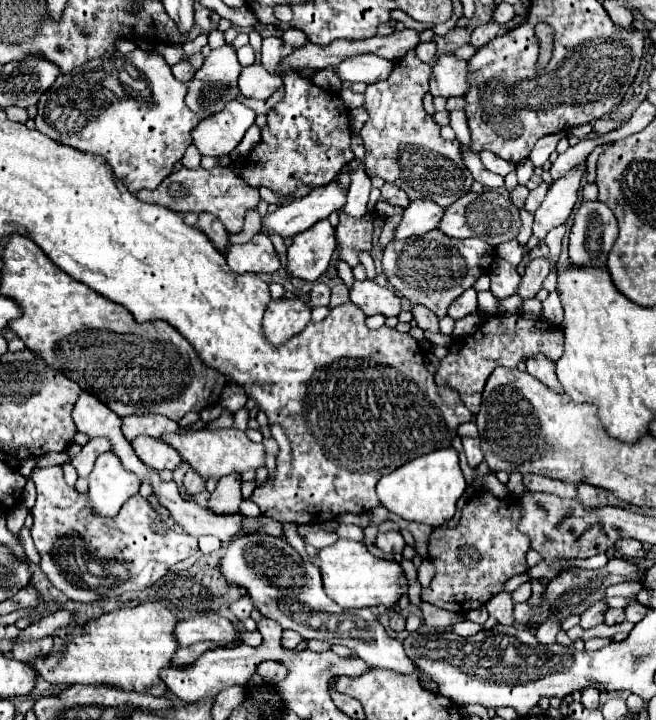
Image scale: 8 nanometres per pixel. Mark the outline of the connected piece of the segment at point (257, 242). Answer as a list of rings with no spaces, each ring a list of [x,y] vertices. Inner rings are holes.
[[[263,232],[255,234],[247,244],[231,246],[225,258],[235,274],[271,274],[281,266],[269,236]]]

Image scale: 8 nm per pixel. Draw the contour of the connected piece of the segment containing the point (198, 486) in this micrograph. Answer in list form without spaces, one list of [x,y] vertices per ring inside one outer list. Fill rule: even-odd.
[[[189,468],[187,474],[185,474],[185,480],[183,480],[183,486],[185,486],[187,492],[193,496],[193,494],[205,490],[205,482],[207,482],[205,478],[201,478],[193,468]]]

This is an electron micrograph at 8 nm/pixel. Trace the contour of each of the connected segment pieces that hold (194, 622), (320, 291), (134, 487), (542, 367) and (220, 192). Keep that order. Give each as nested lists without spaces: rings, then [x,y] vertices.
[[[205,612],[205,614],[197,614],[195,618],[187,618],[187,620],[179,620],[175,626],[175,640],[179,642],[179,646],[191,646],[197,642],[217,642],[217,644],[233,644],[237,638],[233,624],[215,614],[215,612]]]
[[[315,282],[313,290],[311,290],[311,294],[309,294],[313,306],[327,306],[327,304],[329,304],[329,296],[331,296],[331,290],[329,290],[329,286],[323,284],[323,282]]]
[[[105,452],[95,460],[87,494],[97,514],[113,518],[121,506],[139,492],[139,484],[139,478],[125,470],[113,452]]]
[[[537,354],[537,356],[529,358],[525,364],[527,364],[527,372],[531,376],[535,376],[537,380],[541,380],[543,384],[547,384],[549,388],[553,388],[555,392],[563,392],[563,388],[559,386],[557,374],[555,374],[555,364],[551,360],[547,360],[543,354]]]
[[[215,166],[211,170],[181,168],[179,172],[167,176],[159,184],[157,190],[141,190],[135,196],[141,202],[159,204],[159,206],[165,206],[165,208],[169,208],[173,212],[179,212],[179,214],[211,212],[215,218],[219,218],[223,222],[223,226],[229,234],[239,234],[243,230],[245,212],[251,210],[251,208],[257,208],[257,204],[261,202],[257,190],[247,186],[231,168],[223,168],[223,166]]]

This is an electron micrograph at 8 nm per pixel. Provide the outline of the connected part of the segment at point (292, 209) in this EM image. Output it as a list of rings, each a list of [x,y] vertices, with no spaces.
[[[333,180],[311,190],[311,194],[307,194],[305,198],[293,200],[291,204],[279,206],[273,214],[267,214],[267,218],[263,218],[263,228],[289,238],[311,228],[315,222],[329,218],[329,214],[341,210],[345,202],[347,188],[343,188],[339,180]]]

